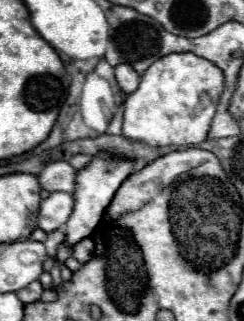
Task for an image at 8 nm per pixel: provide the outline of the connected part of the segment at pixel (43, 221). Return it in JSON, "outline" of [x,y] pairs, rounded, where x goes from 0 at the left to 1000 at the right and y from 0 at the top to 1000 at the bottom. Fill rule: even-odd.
{"outline":[[[209,598],[160,642],[152,704],[184,723],[217,723],[250,710],[299,654],[299,611],[275,598]]]}

